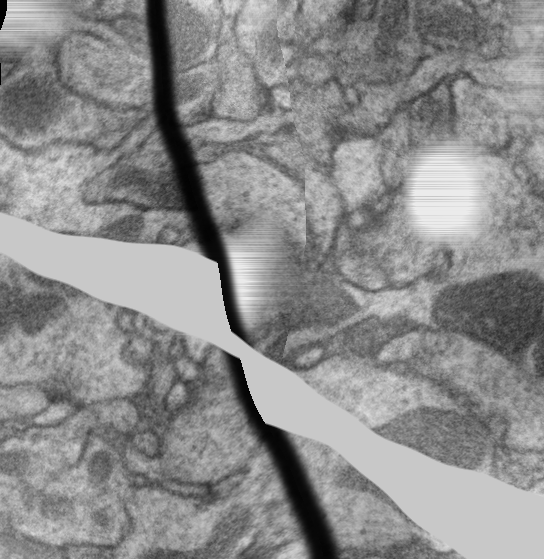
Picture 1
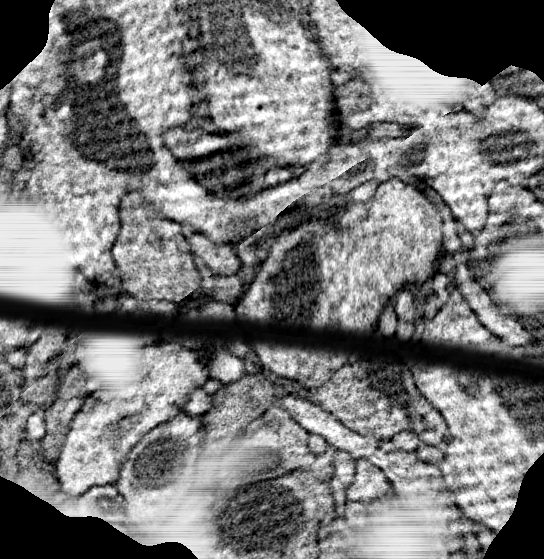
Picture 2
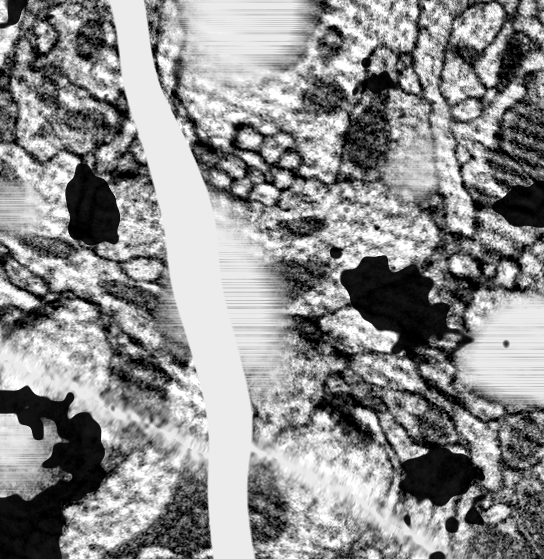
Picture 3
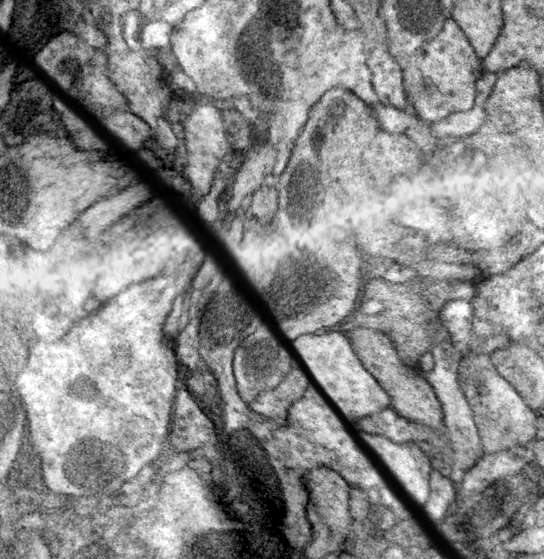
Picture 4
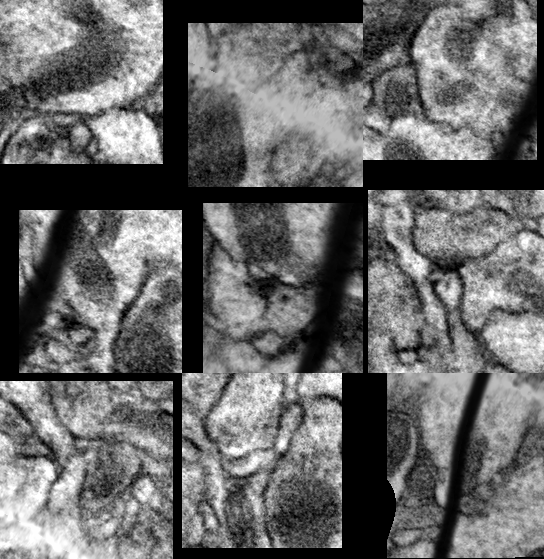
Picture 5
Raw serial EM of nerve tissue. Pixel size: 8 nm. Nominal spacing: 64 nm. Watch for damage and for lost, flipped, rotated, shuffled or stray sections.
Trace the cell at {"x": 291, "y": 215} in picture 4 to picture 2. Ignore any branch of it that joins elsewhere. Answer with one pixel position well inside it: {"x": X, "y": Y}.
{"x": 376, "y": 395}

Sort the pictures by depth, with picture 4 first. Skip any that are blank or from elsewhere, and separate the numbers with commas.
4, 5, 1, 3, 2

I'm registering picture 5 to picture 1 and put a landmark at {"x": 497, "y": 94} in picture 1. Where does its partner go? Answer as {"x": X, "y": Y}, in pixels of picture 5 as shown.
{"x": 39, "y": 505}

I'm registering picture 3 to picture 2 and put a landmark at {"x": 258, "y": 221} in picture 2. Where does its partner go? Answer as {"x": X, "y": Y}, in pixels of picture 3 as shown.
{"x": 166, "y": 331}

